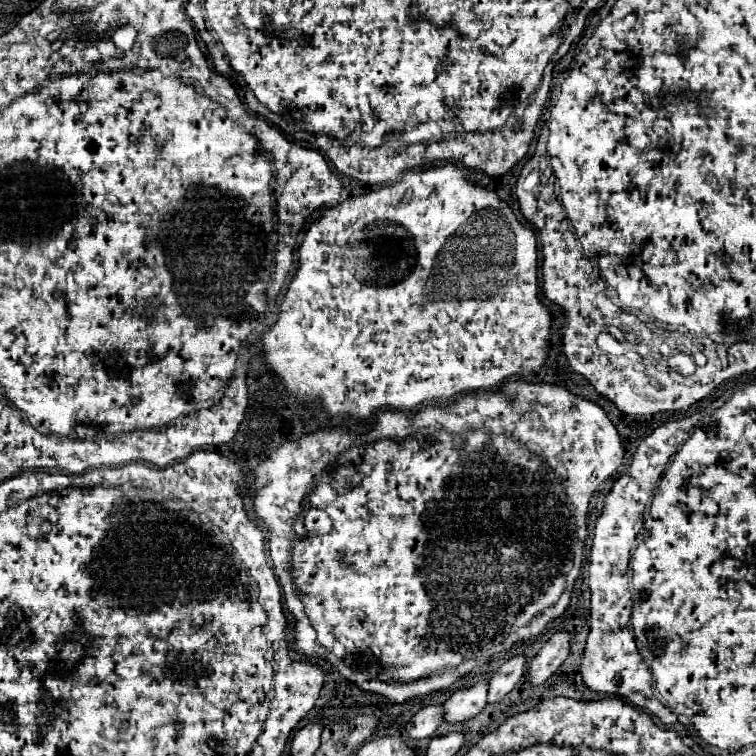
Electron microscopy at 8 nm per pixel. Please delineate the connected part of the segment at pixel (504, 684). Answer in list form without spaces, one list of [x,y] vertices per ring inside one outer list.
[[[523,654],[509,658],[489,680],[489,696],[487,702],[499,702],[505,694],[509,694],[515,684],[523,678],[527,668],[527,658]]]

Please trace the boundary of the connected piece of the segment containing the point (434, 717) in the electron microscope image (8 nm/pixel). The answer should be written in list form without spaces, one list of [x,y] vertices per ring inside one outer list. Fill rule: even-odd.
[[[429,704],[421,708],[407,724],[407,734],[411,738],[431,738],[433,732],[443,724],[443,704]]]

